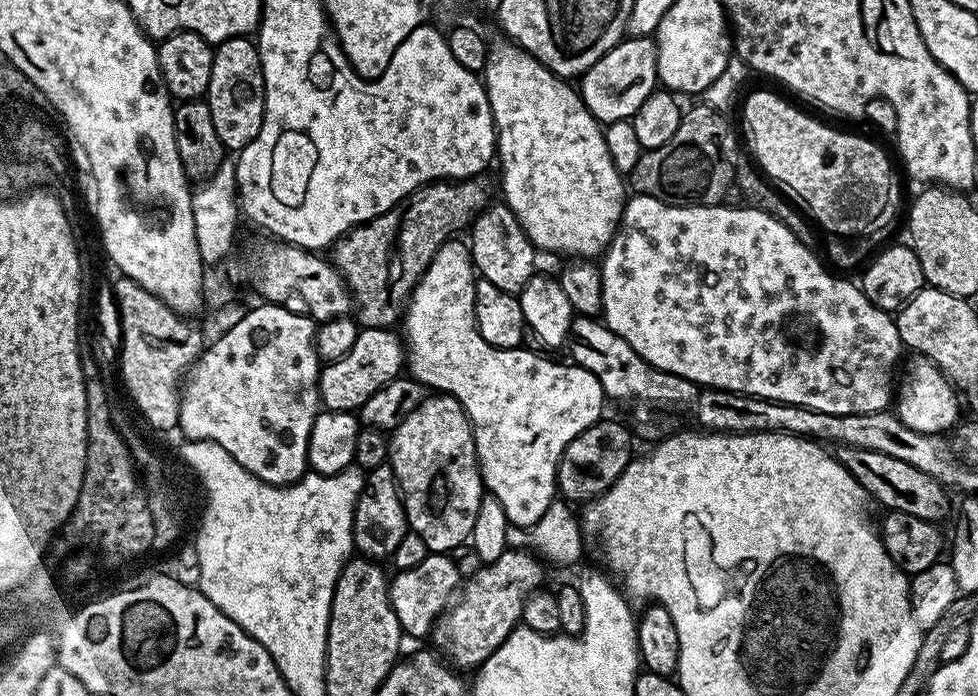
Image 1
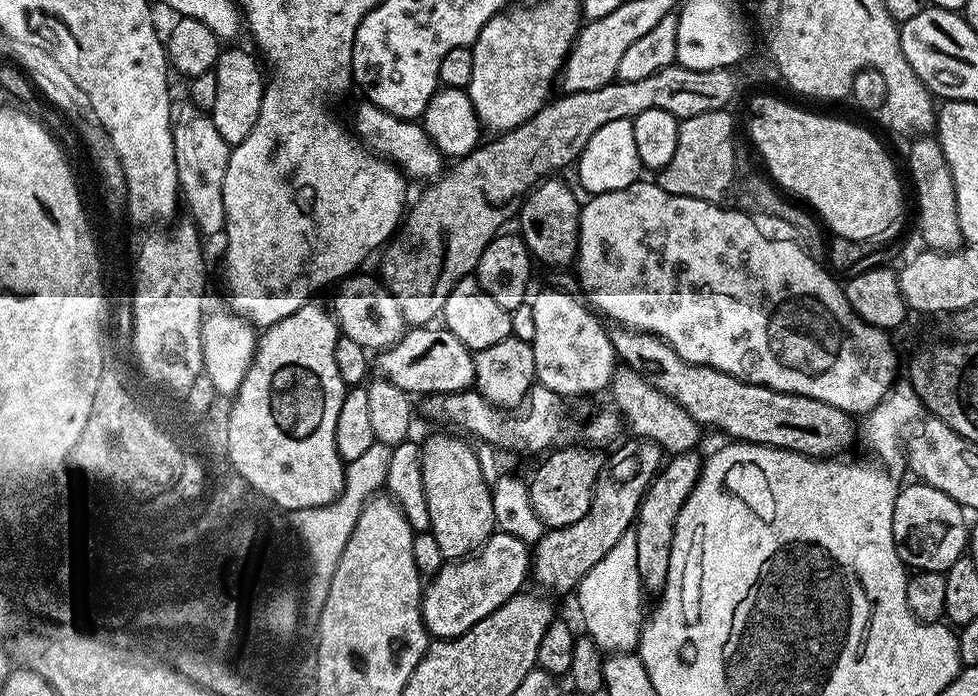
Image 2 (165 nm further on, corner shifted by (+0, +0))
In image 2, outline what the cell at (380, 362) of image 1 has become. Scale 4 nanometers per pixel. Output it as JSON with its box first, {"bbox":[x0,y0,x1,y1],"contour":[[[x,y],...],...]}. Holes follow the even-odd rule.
{"bbox":[374,326,476,398],"contour":[[[443,326],[409,327],[398,343],[385,348],[375,357],[374,368],[380,371],[381,381],[420,398],[467,392],[476,382],[476,358],[472,349],[458,342],[458,338],[454,338],[454,334],[450,334]]]}

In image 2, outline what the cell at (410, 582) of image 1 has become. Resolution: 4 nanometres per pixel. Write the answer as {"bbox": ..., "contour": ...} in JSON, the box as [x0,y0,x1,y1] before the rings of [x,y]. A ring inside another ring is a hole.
{"bbox":[420,530,532,640],"contour":[[[499,530],[493,531],[483,548],[475,554],[445,562],[436,571],[436,575],[431,577],[422,588],[420,609],[429,637],[437,640],[453,640],[455,636],[466,634],[466,630],[470,630],[475,624],[482,622],[482,618],[494,614],[494,610],[502,607],[511,596],[517,595],[527,585],[524,583],[529,583],[531,566],[532,553],[529,541],[516,537],[514,533],[504,533]]]}

